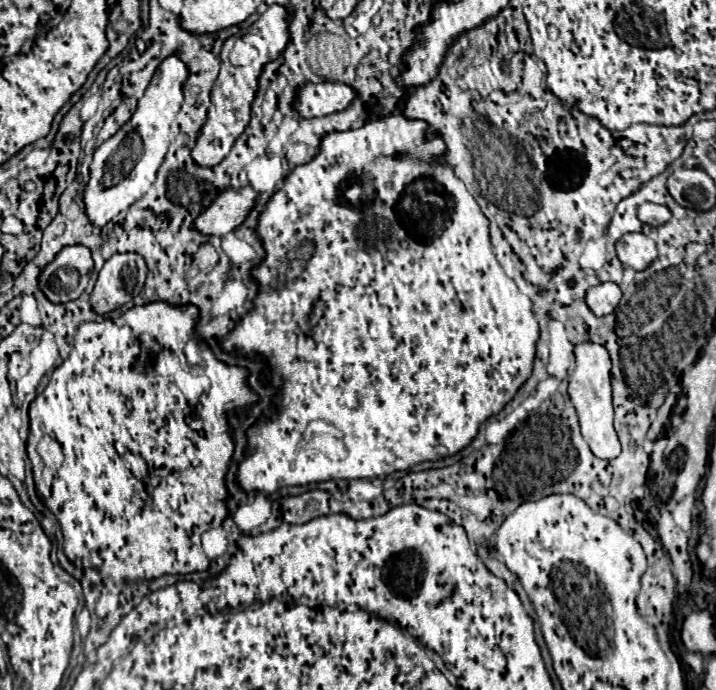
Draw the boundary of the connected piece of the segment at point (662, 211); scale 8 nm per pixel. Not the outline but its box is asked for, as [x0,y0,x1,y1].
[638,203,670,227]

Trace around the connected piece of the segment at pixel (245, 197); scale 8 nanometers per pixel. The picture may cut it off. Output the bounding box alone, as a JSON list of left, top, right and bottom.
[192,187,256,237]

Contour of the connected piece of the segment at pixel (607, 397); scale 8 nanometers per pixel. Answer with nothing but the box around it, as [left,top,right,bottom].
[568,343,620,459]

